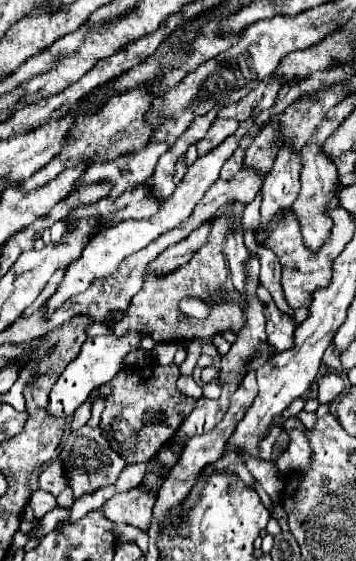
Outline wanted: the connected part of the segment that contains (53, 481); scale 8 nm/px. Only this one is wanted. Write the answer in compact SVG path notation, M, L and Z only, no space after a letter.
M53 461L53 463L49 463L43 471L41 471L41 475L39 475L39 489L43 489L43 491L49 491L51 495L59 495L65 487L67 487L67 483L63 481L63 469L61 469L61 465L59 465L59 461Z

